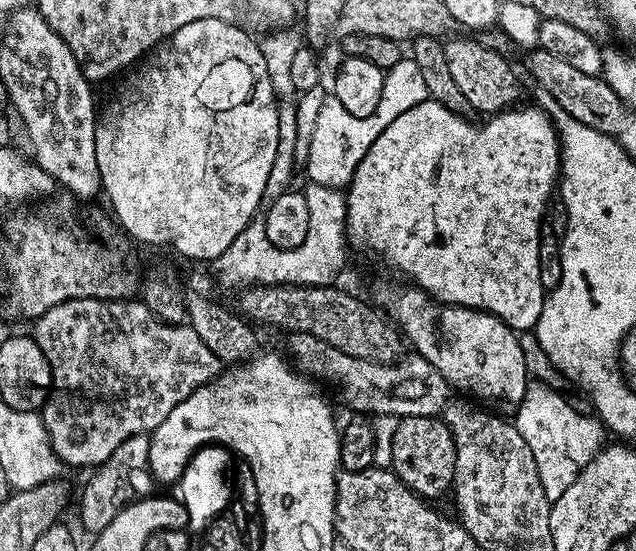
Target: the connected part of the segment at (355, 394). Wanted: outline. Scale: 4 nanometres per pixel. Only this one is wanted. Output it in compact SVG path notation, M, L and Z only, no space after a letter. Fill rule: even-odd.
M291 332L286 338L288 350L286 353L290 361L304 375L315 380L324 378L325 381L332 382L339 389L340 400L345 405L352 406L350 408L352 411L360 414L368 416L391 414L398 419L413 416L433 418L442 415L452 397L453 390L447 385L445 376L441 376L441 372L437 372L437 368L433 368L433 364L429 364L429 360L424 358L403 356L393 362L374 362L349 356L312 334Z

